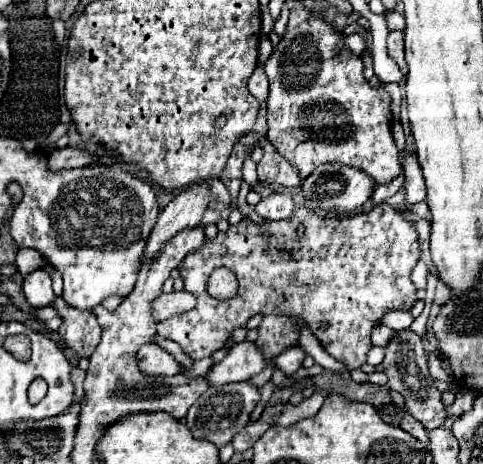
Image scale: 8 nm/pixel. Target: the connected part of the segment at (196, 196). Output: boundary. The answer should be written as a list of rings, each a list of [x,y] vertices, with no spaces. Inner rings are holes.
[[[208,183],[192,185],[190,189],[176,195],[162,211],[160,217],[146,241],[146,249],[140,259],[140,267],[146,265],[154,255],[166,247],[166,243],[184,229],[194,229],[202,223],[202,215],[210,203],[210,189]]]

